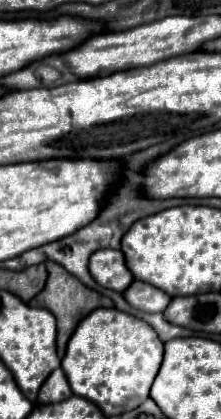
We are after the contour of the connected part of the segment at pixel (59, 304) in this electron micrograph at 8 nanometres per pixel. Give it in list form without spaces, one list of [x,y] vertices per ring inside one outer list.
[[[47,261],[45,265],[47,265],[47,271],[49,271],[47,283],[45,283],[43,291],[33,301],[29,301],[29,305],[33,305],[33,307],[35,305],[37,307],[45,307],[45,309],[49,309],[55,315],[55,319],[57,319],[57,355],[63,357],[67,341],[73,335],[77,323],[83,317],[87,317],[87,313],[91,313],[97,307],[113,307],[113,301],[109,297],[105,297],[105,295],[89,289],[81,281],[77,281],[77,277],[73,277],[67,269],[61,269],[61,265],[53,263],[53,261]]]

